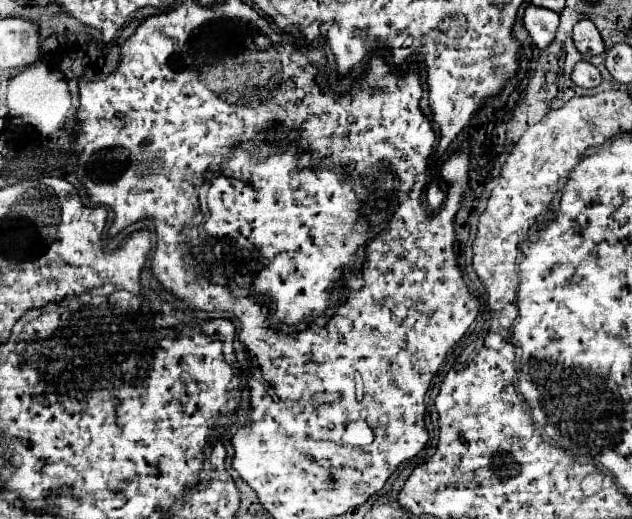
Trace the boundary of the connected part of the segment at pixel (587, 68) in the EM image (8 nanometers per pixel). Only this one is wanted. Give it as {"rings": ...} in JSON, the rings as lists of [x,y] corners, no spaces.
{"rings":[[[578,62],[572,72],[572,82],[580,88],[596,88],[602,82],[602,76],[590,62]]]}

